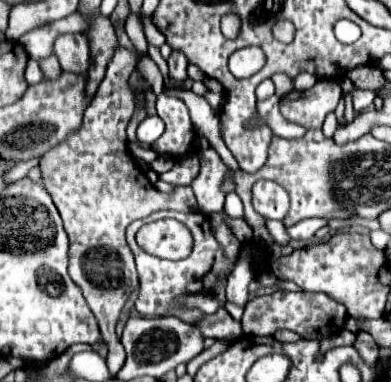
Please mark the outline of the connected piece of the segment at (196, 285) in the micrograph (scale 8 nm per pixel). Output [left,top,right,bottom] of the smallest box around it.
[125,212,265,324]

